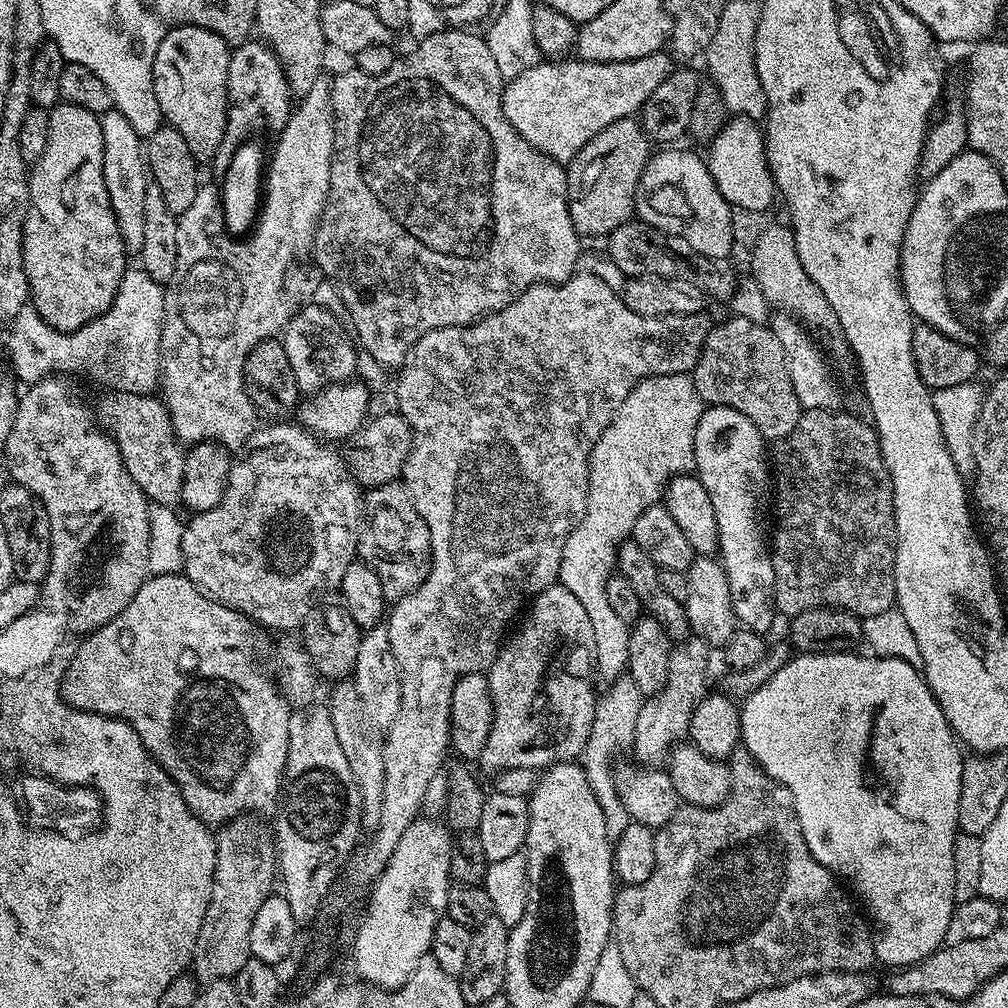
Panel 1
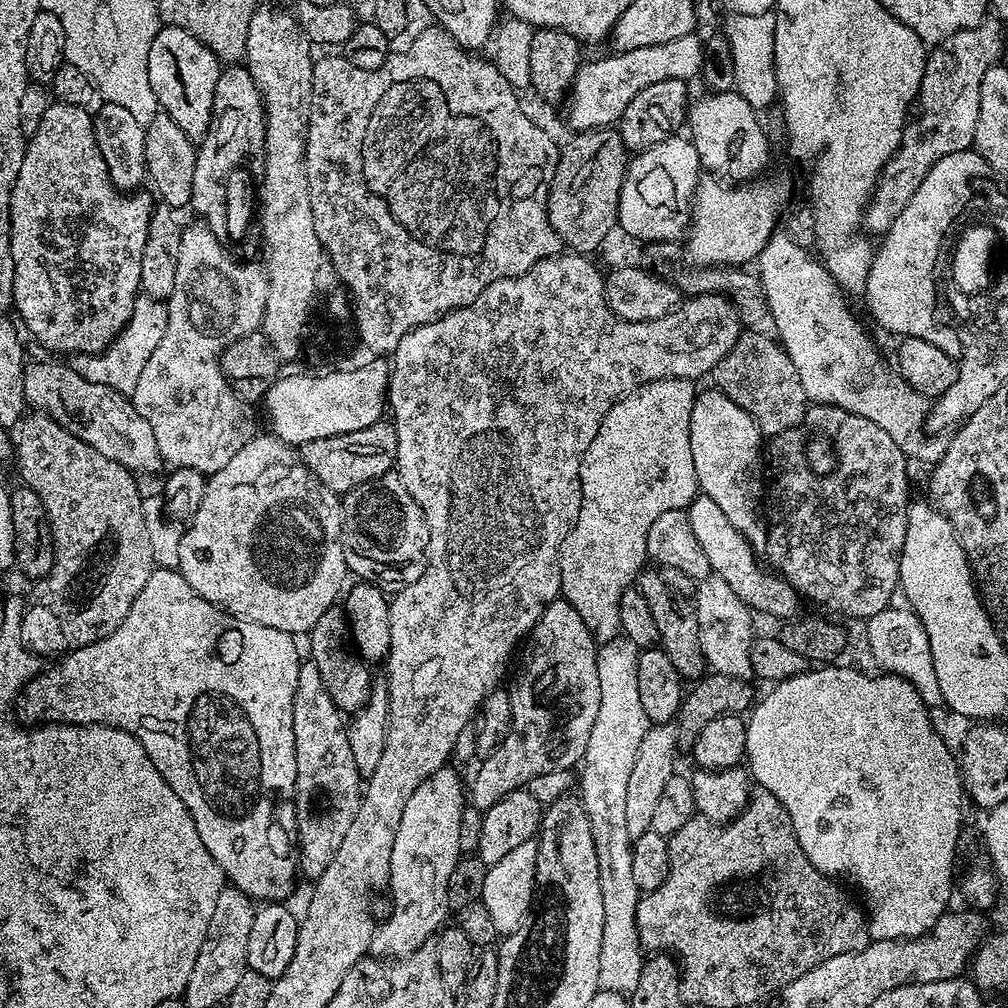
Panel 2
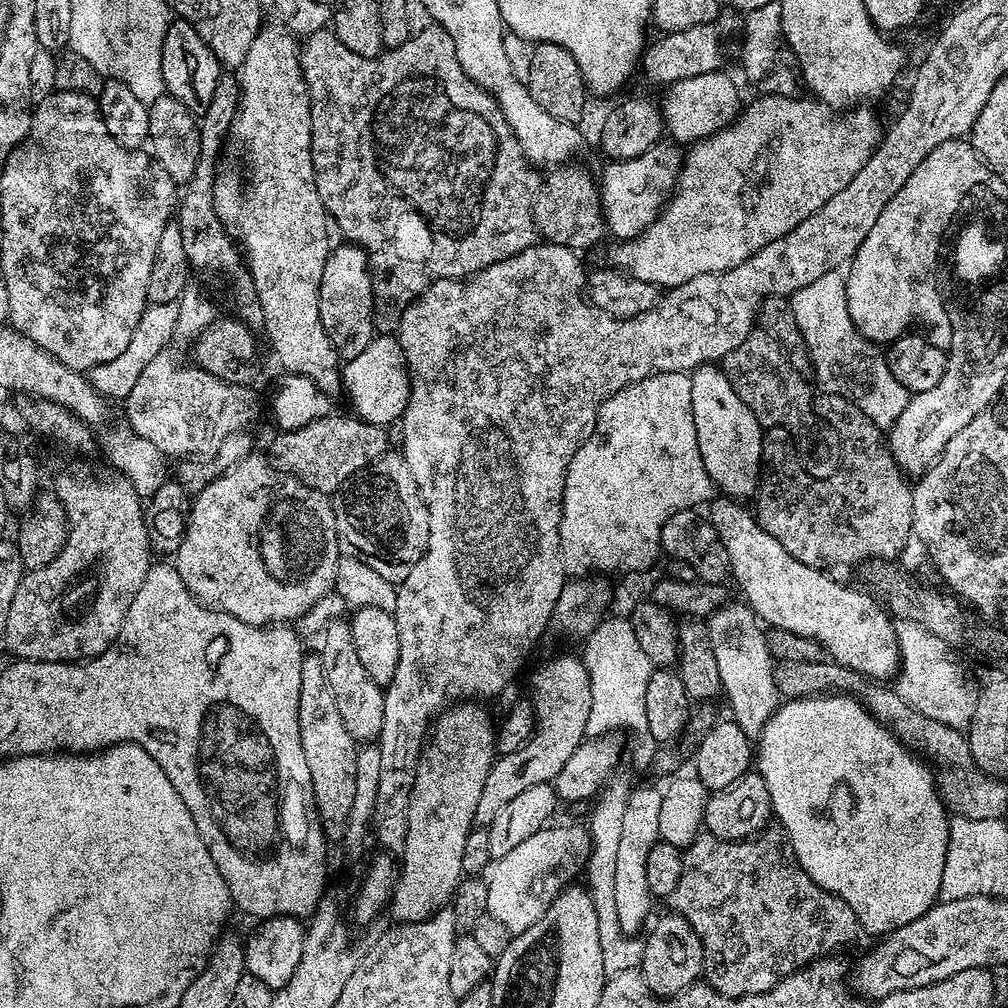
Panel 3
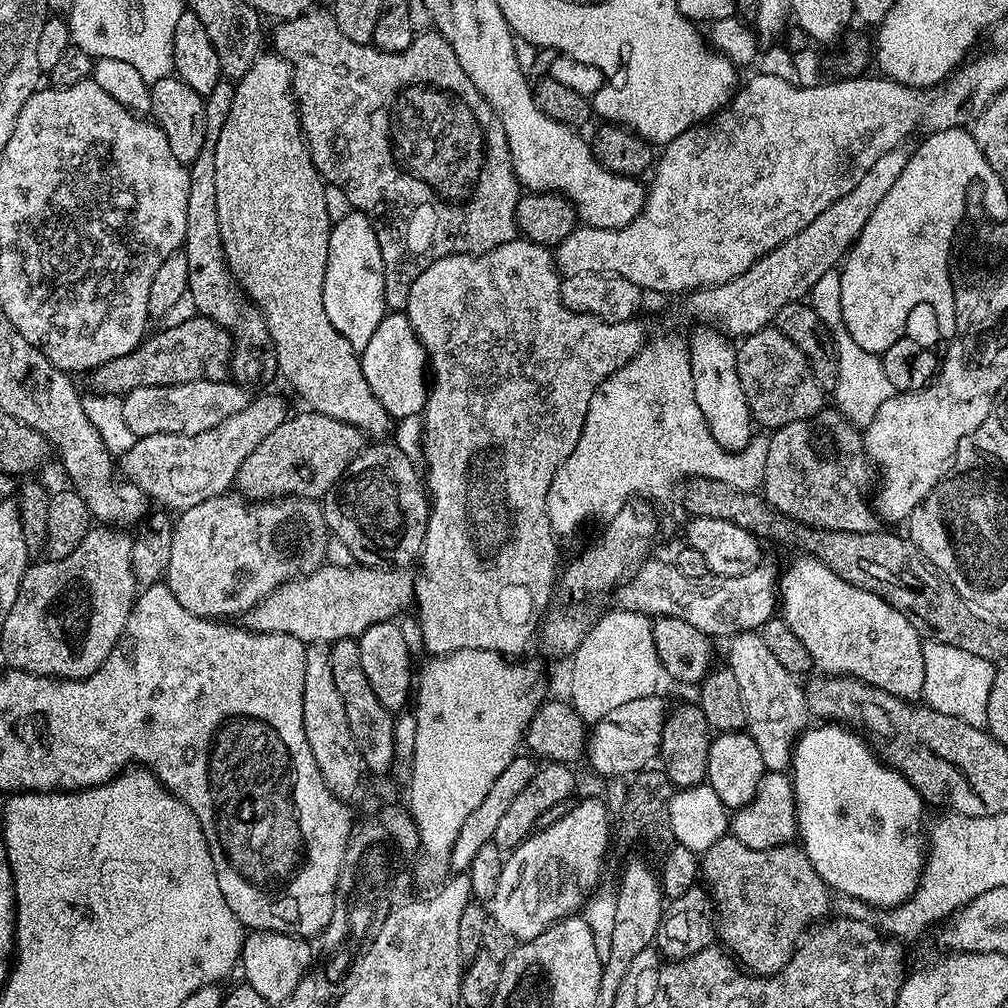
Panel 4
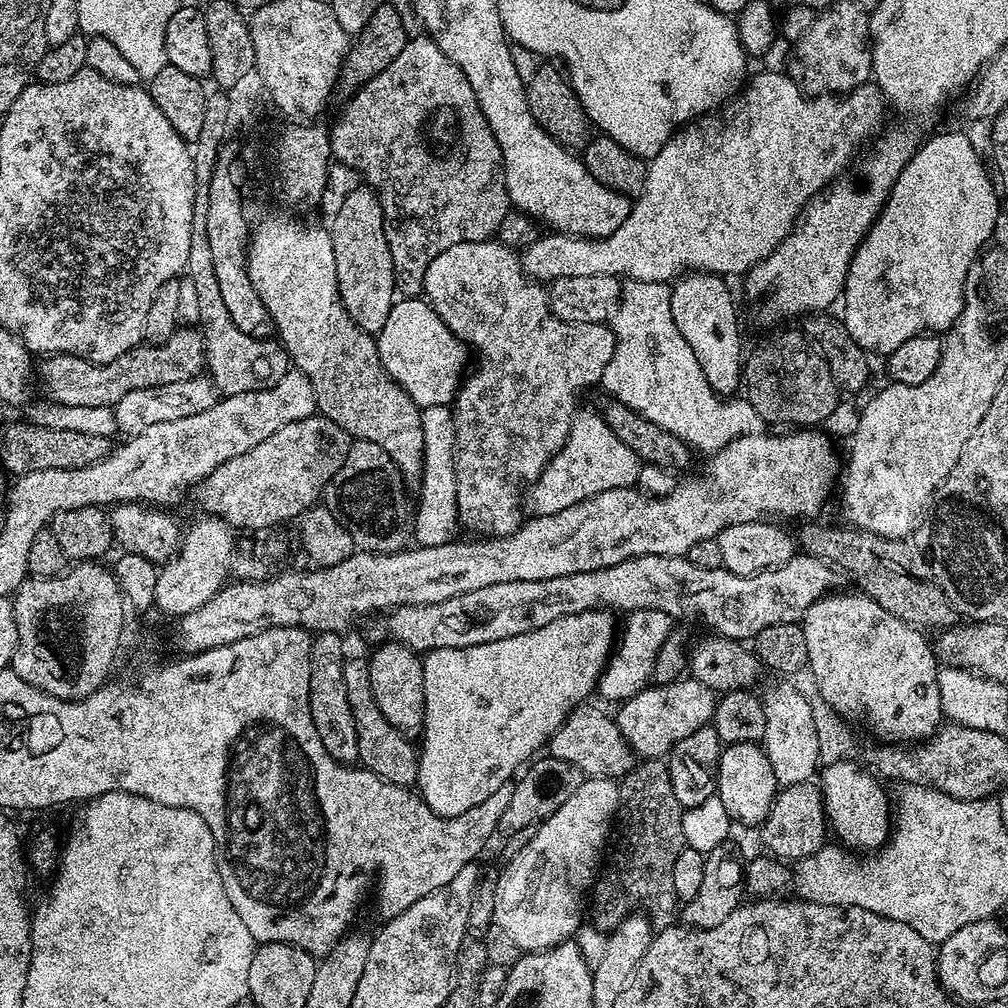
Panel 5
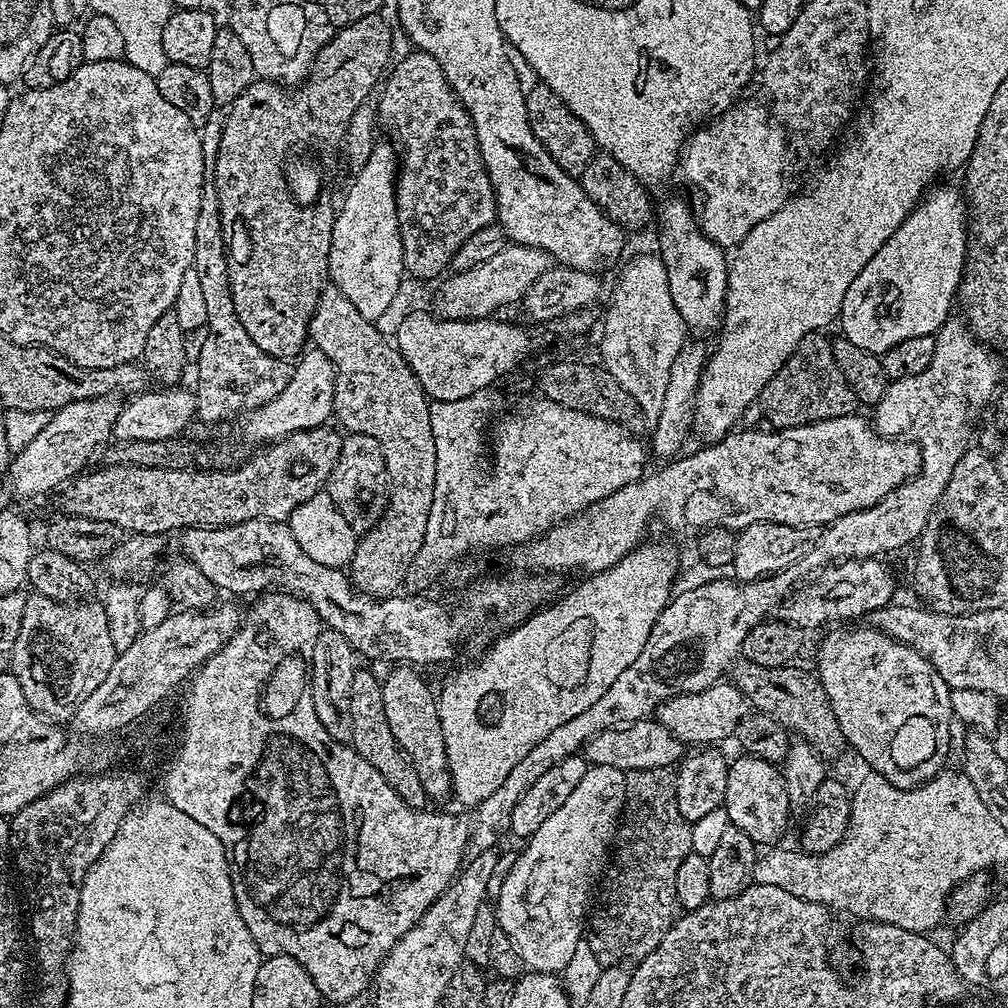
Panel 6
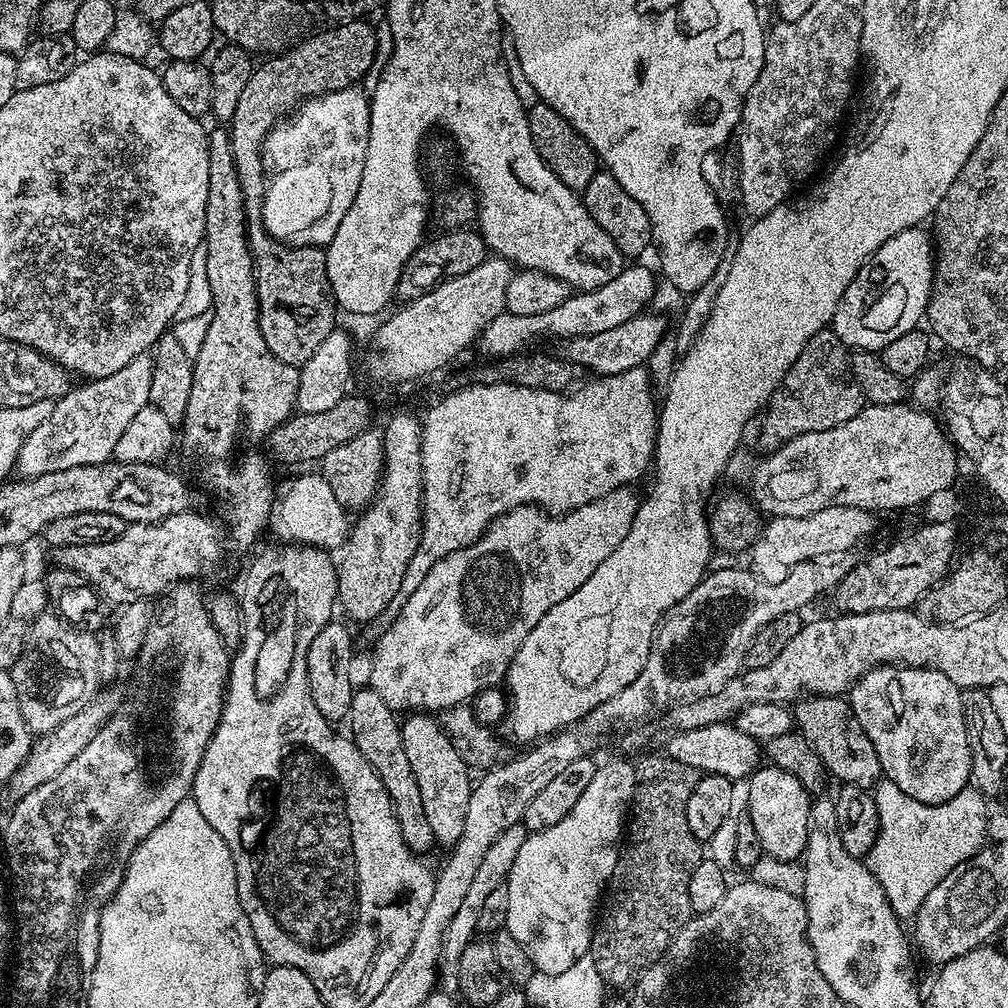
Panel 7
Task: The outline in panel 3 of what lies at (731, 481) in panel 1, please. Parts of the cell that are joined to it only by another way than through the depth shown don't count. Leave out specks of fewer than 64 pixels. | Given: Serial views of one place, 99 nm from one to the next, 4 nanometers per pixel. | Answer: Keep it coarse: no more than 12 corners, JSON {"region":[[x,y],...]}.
{"region":[[715,363],[690,375],[706,472],[751,497],[765,433]]}

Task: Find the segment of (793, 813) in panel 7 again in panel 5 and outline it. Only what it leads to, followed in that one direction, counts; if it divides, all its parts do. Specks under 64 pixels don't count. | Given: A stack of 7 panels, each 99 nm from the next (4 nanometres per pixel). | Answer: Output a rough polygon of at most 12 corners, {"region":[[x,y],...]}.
{"region":[[759,743],[721,751],[716,791],[737,825],[759,826],[778,785]]}

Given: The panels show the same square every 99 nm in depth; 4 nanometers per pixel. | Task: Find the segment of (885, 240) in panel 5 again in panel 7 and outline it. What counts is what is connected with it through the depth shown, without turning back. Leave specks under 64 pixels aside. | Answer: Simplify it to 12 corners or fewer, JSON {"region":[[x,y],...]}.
{"region":[[920,226],[882,242],[830,328],[879,353],[925,319],[936,262]]}

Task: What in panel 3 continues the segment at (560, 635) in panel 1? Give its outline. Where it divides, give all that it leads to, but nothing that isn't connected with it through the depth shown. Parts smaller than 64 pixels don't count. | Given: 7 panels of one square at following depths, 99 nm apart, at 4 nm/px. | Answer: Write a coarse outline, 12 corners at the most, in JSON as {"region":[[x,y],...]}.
{"region":[[583,659],[536,672],[532,737],[492,761],[475,823],[552,782],[586,739]]}

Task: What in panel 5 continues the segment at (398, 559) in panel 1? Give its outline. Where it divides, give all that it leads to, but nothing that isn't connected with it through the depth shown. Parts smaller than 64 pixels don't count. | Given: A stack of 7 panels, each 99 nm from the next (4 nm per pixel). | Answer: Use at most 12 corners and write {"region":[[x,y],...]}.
{"region":[[353,439],[322,504],[359,551],[410,540],[404,475]]}

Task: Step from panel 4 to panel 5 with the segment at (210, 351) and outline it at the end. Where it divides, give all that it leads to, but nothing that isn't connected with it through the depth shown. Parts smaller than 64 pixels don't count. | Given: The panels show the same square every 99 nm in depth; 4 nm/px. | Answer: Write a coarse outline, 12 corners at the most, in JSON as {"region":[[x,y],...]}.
{"region":[[204,333],[105,364],[52,354],[38,380],[53,405],[115,409],[130,390],[205,371]]}

